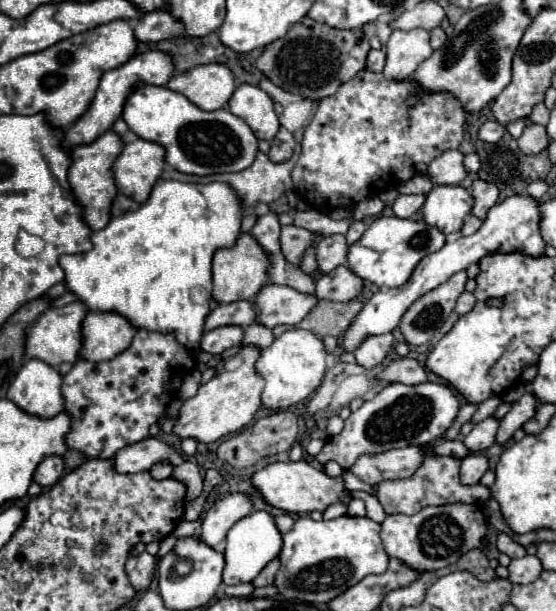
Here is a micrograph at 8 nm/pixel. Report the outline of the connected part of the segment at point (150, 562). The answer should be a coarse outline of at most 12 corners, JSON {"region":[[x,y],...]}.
{"region":[[140,553],[126,561],[136,591],[146,591],[154,575],[154,557]]}

